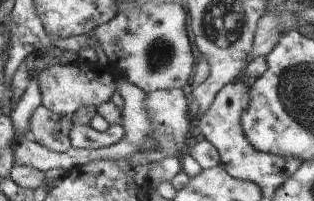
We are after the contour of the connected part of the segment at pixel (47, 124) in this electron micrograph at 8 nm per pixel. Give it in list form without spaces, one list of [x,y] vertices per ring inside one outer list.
[[[40,106],[29,121],[30,137],[57,153],[67,152],[72,147],[69,133],[73,127],[69,118],[53,114],[44,106]]]

